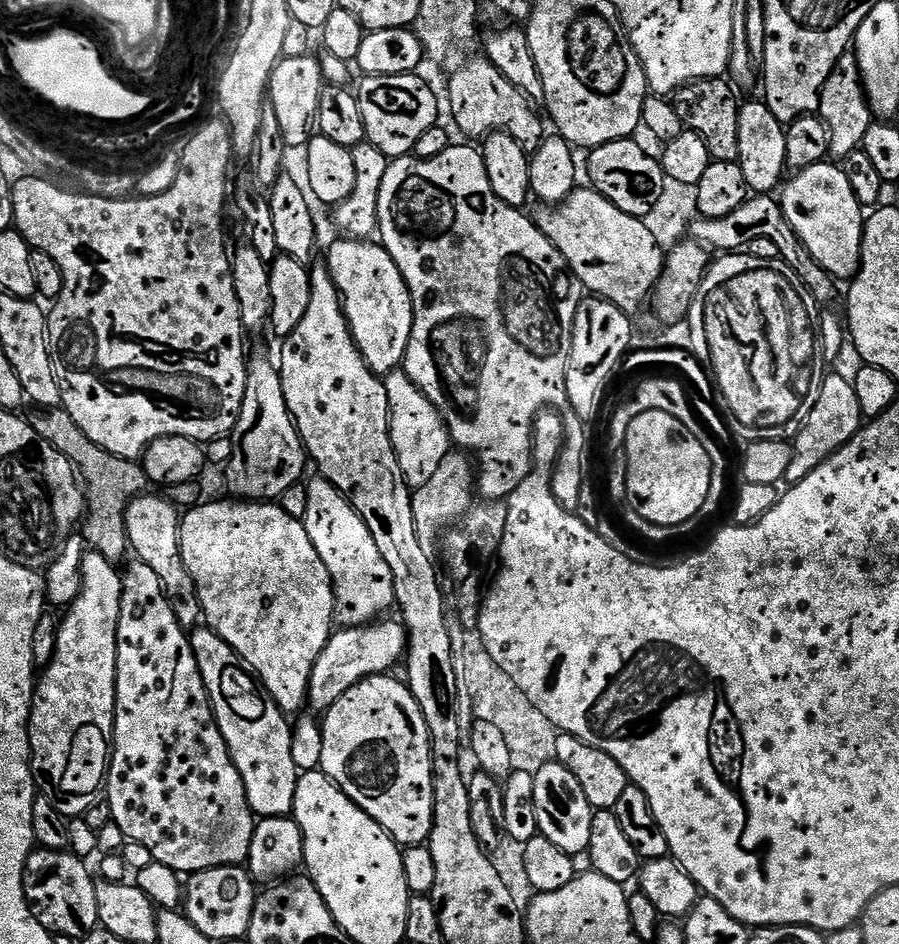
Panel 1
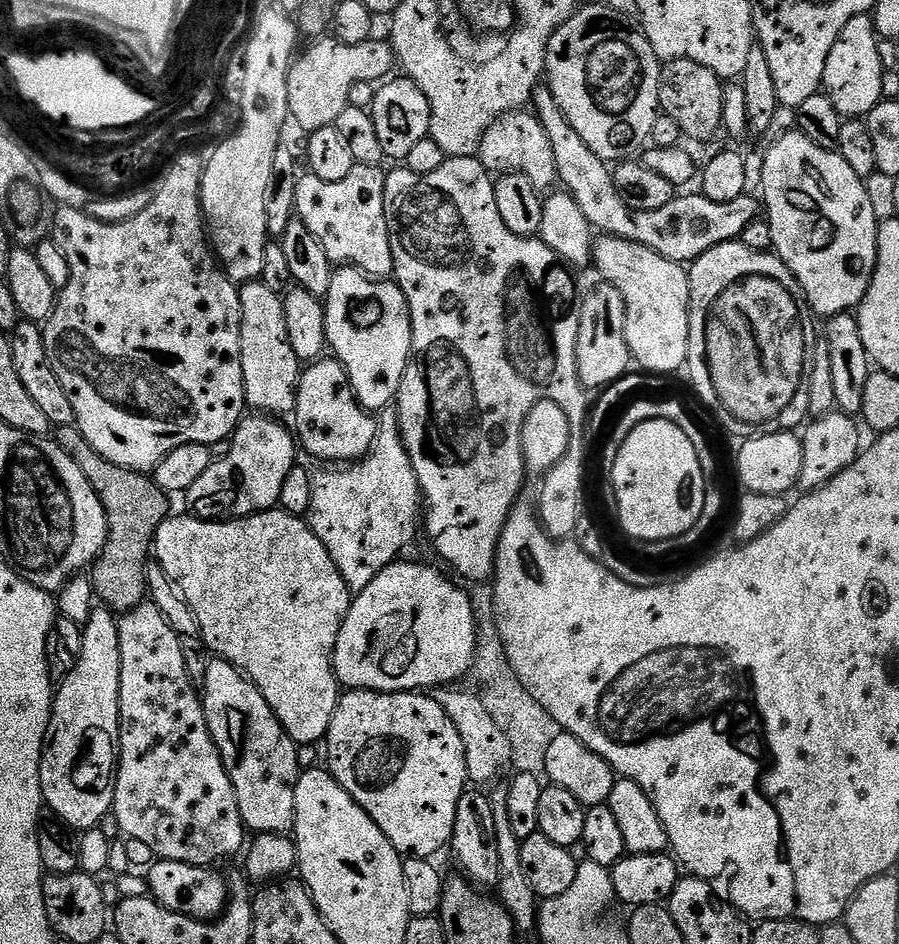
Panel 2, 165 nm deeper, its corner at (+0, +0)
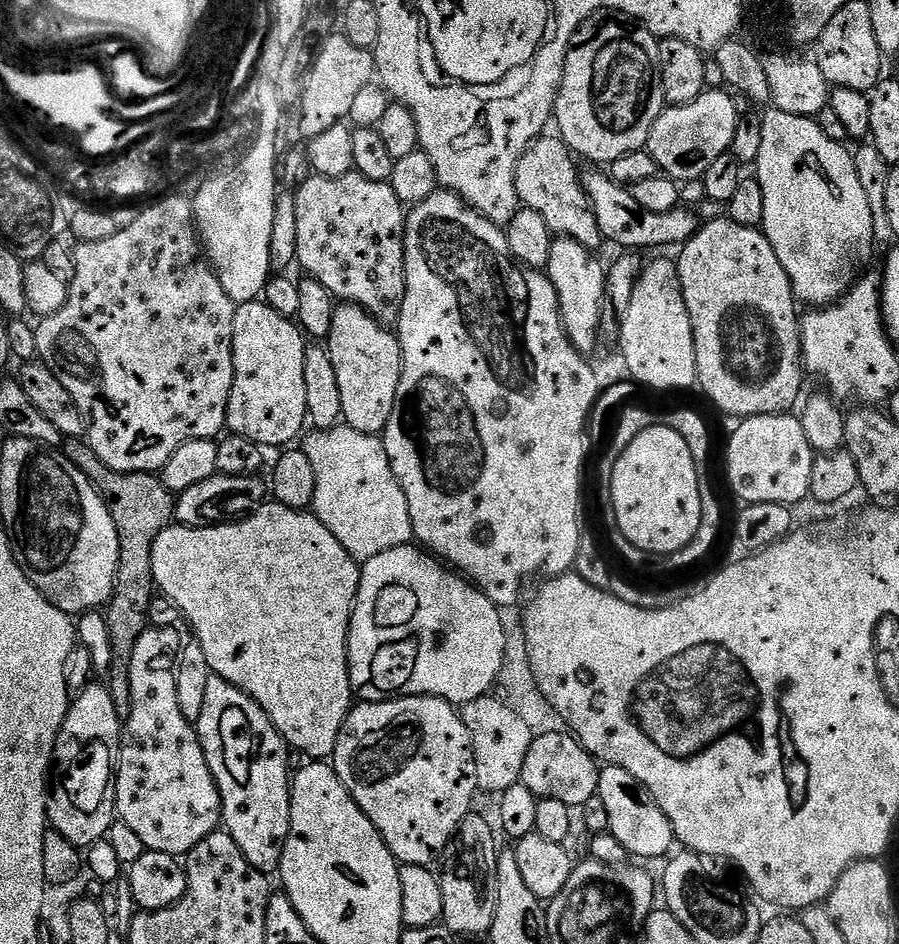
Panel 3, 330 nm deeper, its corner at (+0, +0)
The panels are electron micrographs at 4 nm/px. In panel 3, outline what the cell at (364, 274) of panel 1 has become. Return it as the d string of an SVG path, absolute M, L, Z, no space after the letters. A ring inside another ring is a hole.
M337 303L334 326L326 347L338 374L338 391L342 394L342 420L345 425L362 434L380 436L390 422L398 394L402 370L400 341L395 331L387 332L385 325L357 304Z

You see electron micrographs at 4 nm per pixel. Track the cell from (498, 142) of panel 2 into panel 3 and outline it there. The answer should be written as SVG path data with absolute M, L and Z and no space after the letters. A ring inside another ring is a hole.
M545 134L522 154L516 171L516 189L525 208L542 214L546 226L560 238L576 240L582 246L596 250L602 244L598 222L584 192L581 169L576 169L577 157L556 134Z

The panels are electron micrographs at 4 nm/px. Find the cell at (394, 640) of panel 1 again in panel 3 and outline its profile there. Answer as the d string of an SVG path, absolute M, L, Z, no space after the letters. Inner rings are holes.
M415 543L394 546L394 550L386 550L386 554L378 554L363 561L356 608L352 612L348 631L348 669L353 693L357 697L367 698L374 704L383 700L398 700L401 696L437 696L439 700L446 700L453 706L463 706L489 695L497 687L500 672L508 655L510 636L509 633L504 633L504 620L500 616L503 616L501 609L497 608L494 602L490 602L485 592L480 591L475 584L457 574L451 567L445 566L431 552Z

